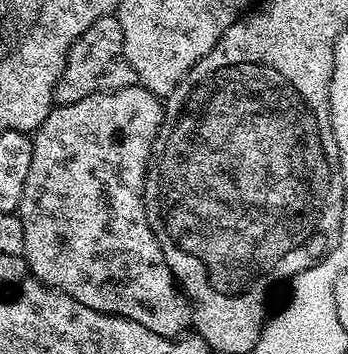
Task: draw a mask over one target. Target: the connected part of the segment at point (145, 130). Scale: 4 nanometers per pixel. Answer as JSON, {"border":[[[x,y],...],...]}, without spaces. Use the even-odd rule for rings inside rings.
{"border":[[[138,84],[113,92],[85,96],[85,100],[77,100],[77,104],[55,106],[49,112],[49,116],[45,116],[45,120],[31,138],[29,176],[25,176],[25,188],[21,192],[17,213],[21,220],[21,228],[25,228],[25,248],[21,257],[26,262],[28,271],[38,281],[55,287],[65,296],[73,296],[73,300],[77,300],[77,304],[85,304],[85,308],[128,318],[141,324],[141,328],[149,328],[149,332],[157,332],[157,336],[178,338],[186,331],[183,330],[186,326],[188,329],[192,325],[191,303],[187,301],[187,295],[179,289],[179,283],[171,275],[171,269],[161,252],[161,244],[149,224],[147,209],[143,203],[143,182],[147,179],[147,162],[151,159],[151,149],[163,123],[164,109],[160,95],[149,92]]]}

